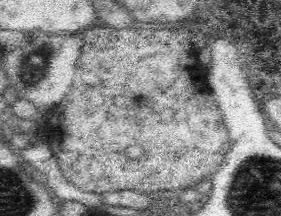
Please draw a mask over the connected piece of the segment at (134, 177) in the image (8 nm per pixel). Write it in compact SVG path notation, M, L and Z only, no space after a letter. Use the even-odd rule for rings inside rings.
M136 25L130 28L114 29L110 27L98 28L92 26L86 28L81 33L82 48L80 56L75 62L75 75L72 88L45 119L45 124L41 128L43 138L49 143L50 150L54 157L58 159L62 176L70 183L74 184L84 192L101 194L108 190L119 191L132 189L139 193L154 193L161 190L183 190L186 187L194 187L200 181L209 178L224 163L224 158L229 152L232 144L228 130L223 122L222 112L216 105L215 99L209 90L206 82L204 70L198 69L197 51L192 43L192 37L188 29L183 27L174 29L148 29L137 28ZM133 146L140 146L144 153L138 159L128 156L128 149Z

